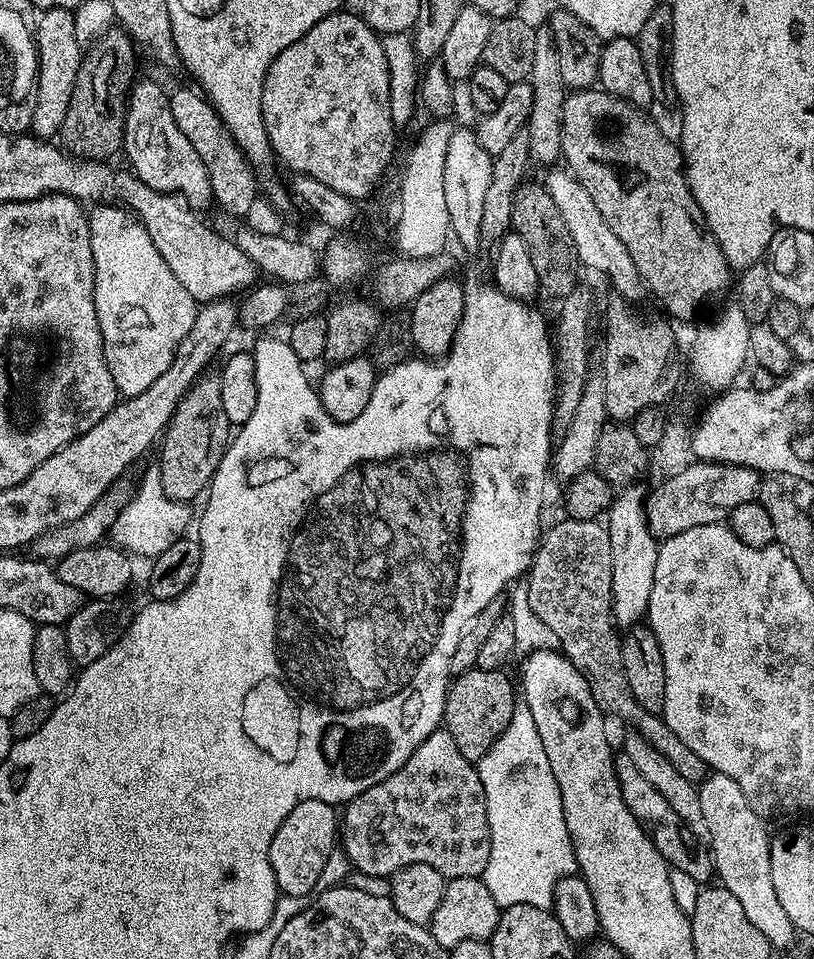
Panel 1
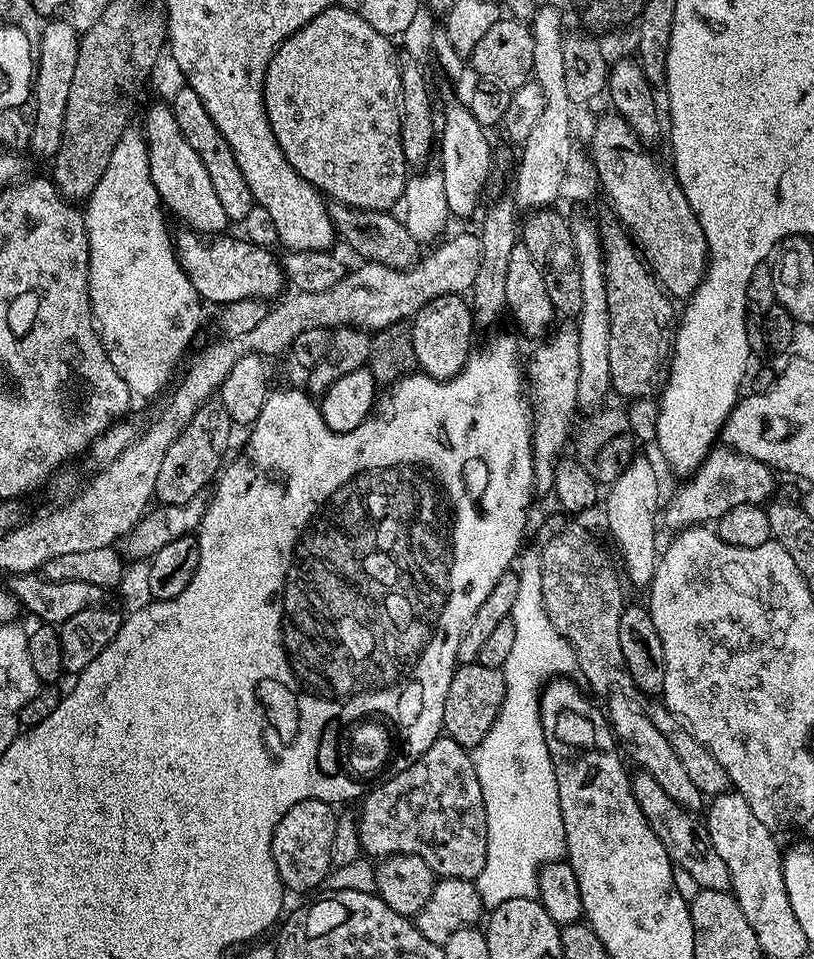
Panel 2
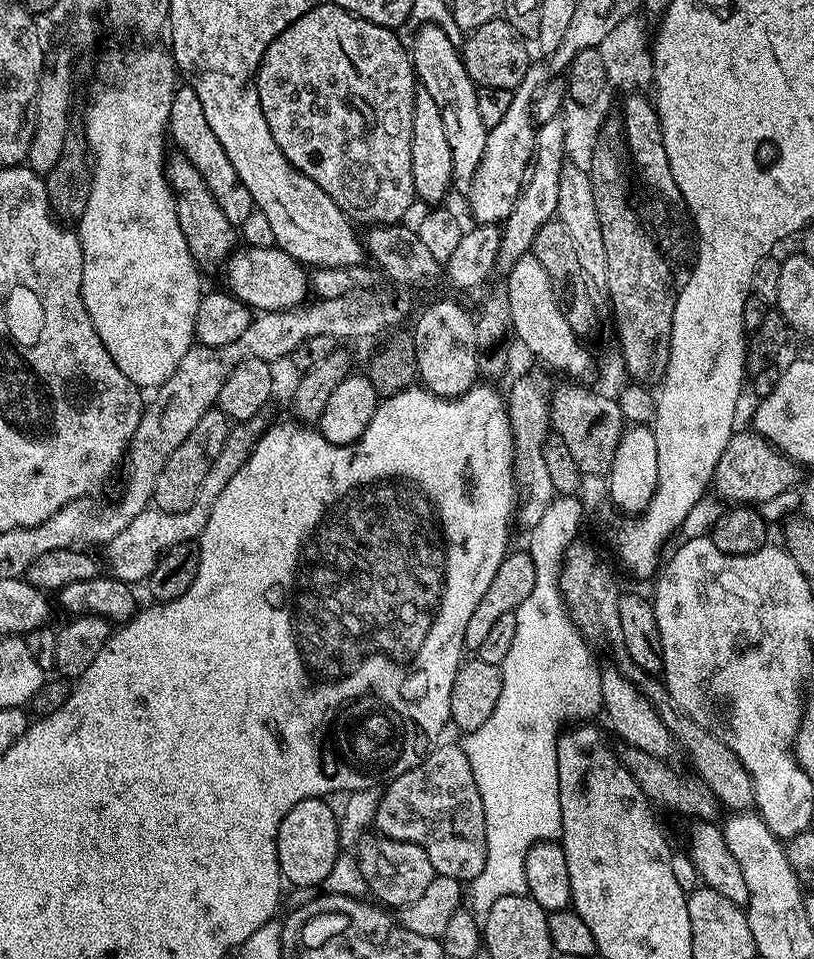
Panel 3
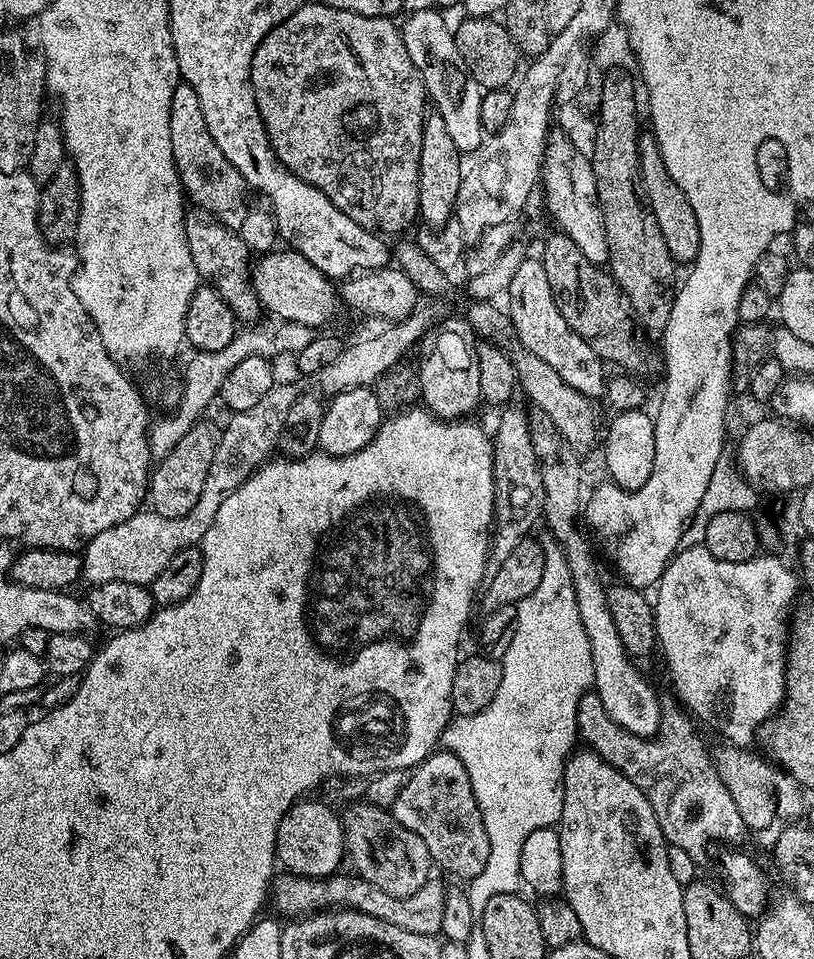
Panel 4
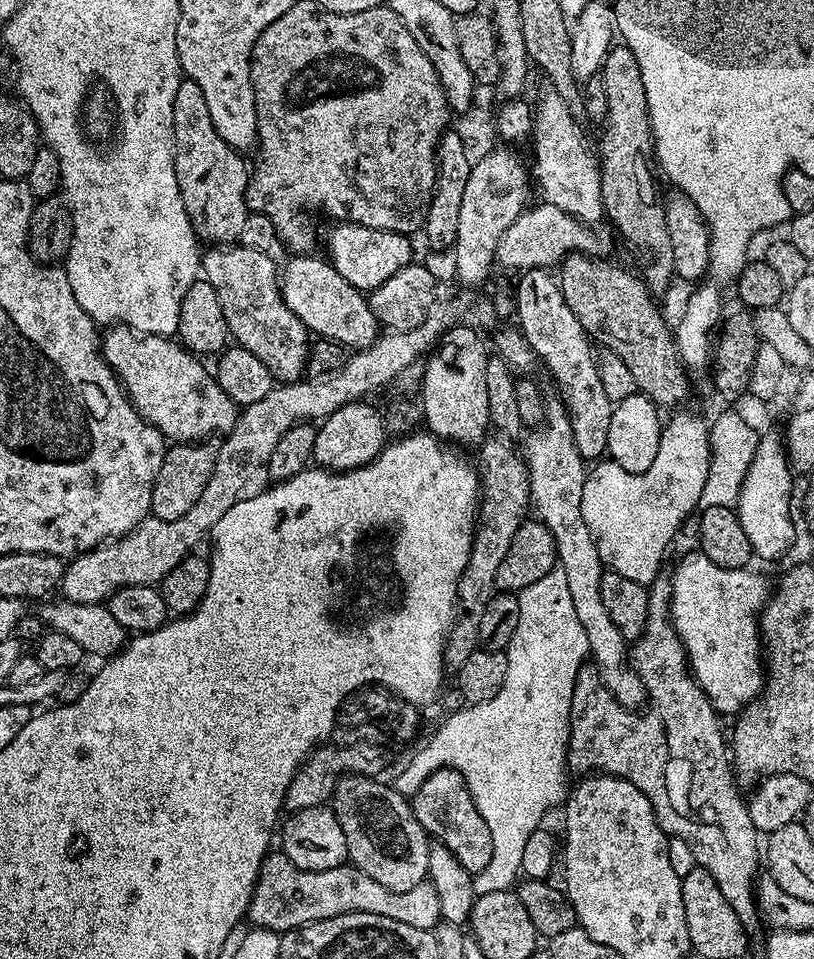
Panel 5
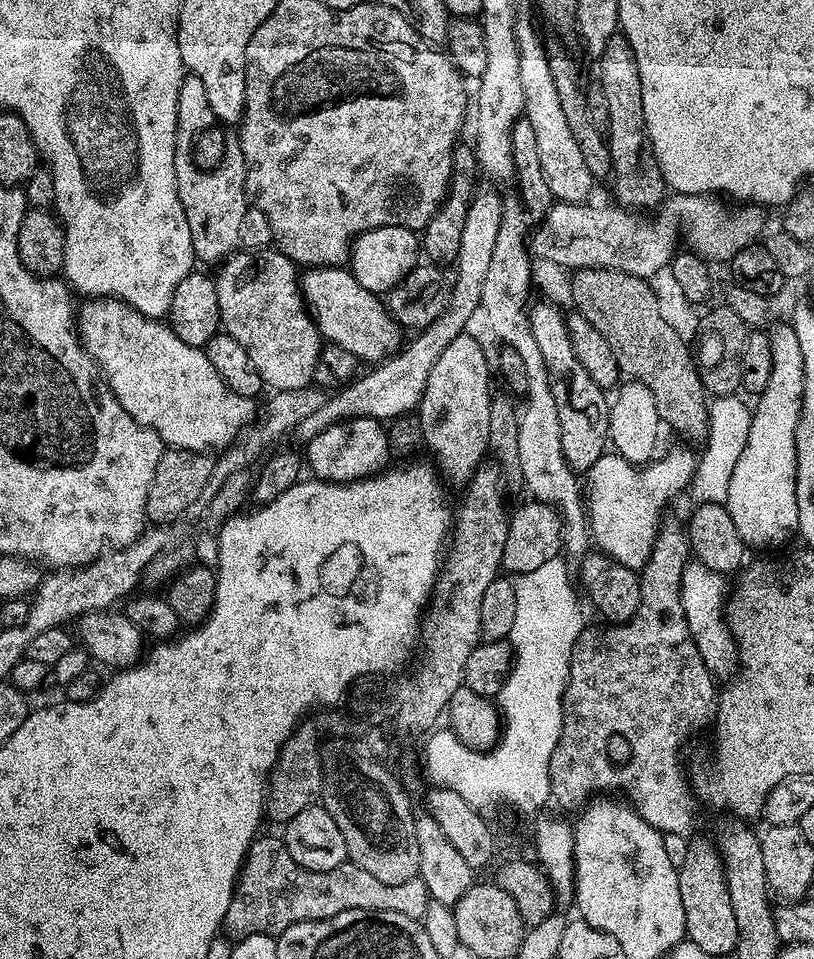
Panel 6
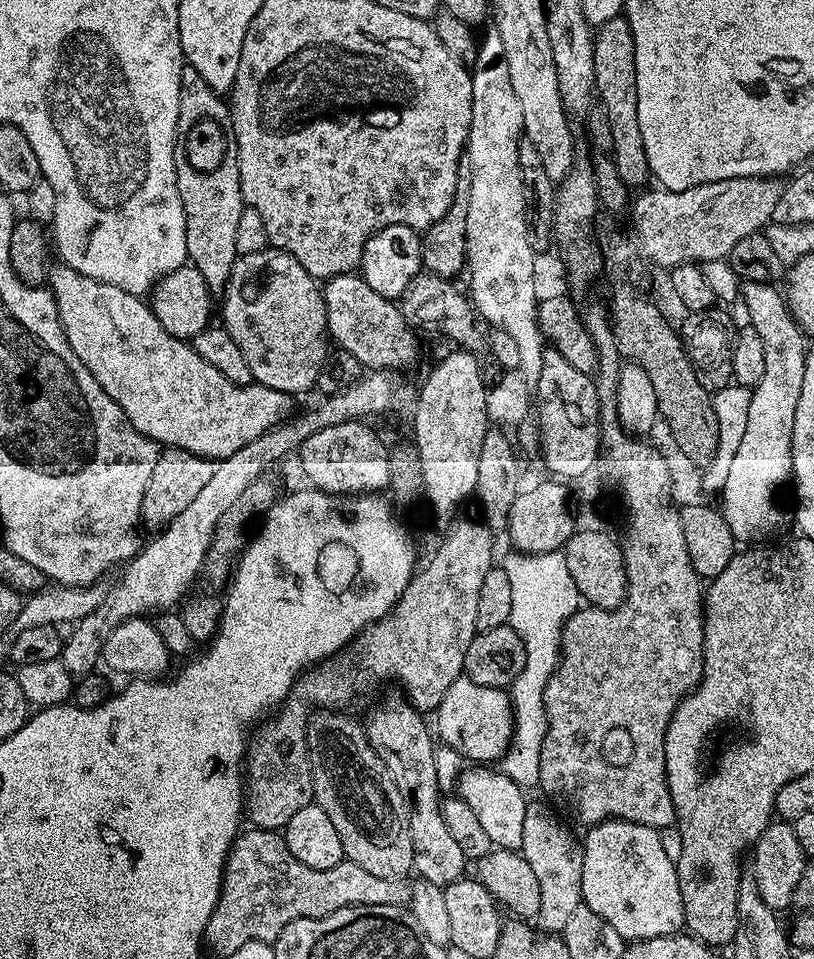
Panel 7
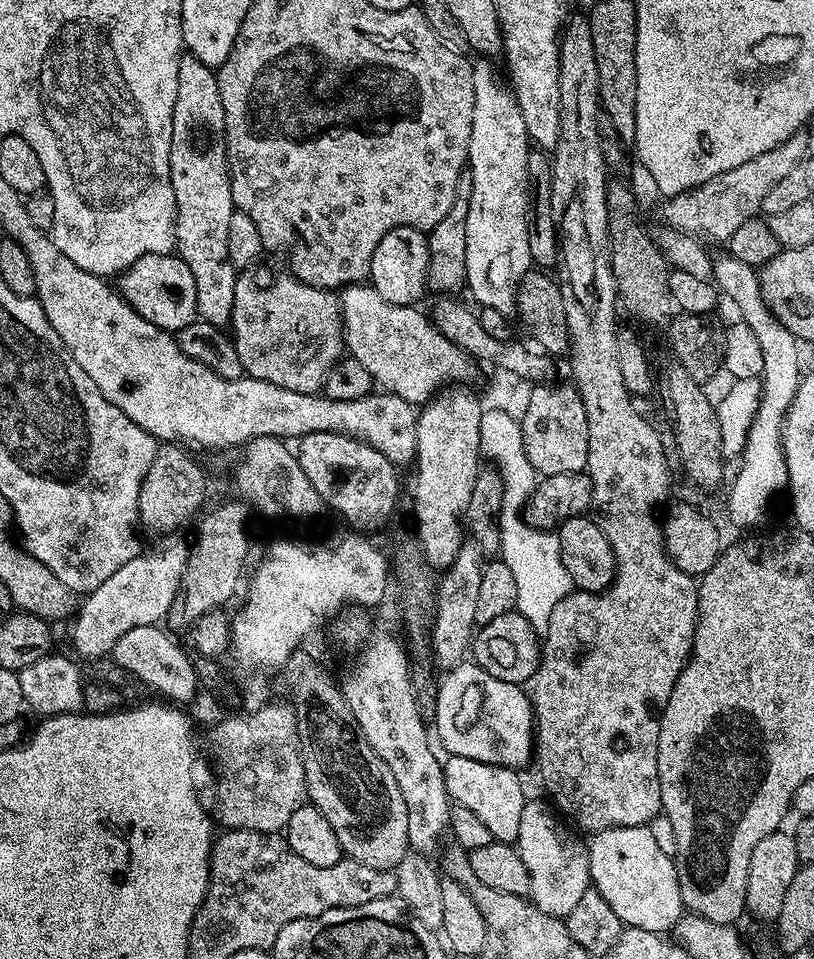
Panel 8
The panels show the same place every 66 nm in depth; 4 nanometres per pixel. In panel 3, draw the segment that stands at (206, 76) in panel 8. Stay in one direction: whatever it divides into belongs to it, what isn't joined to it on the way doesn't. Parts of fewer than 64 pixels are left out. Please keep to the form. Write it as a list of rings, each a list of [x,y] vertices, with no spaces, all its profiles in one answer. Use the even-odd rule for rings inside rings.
[[[177,87],[172,96],[168,136],[171,143],[173,140],[180,147],[177,148],[179,155],[187,158],[194,166],[194,170],[198,170],[198,174],[202,176],[202,182],[206,182],[210,194],[214,194],[214,202],[218,202],[222,214],[226,214],[228,221],[234,226],[246,222],[248,215],[254,211],[250,190],[242,186],[242,178],[238,178],[234,166],[230,166],[230,158],[226,158],[226,150],[222,150],[214,130],[210,130],[210,125],[206,122],[206,114],[202,110],[202,102],[192,88]]]

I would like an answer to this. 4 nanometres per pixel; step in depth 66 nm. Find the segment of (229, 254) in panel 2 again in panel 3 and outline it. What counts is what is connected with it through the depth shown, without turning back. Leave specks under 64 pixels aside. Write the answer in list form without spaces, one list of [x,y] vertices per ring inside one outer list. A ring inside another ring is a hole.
[[[241,247],[228,257],[227,268],[227,291],[257,313],[285,312],[288,308],[301,307],[309,299],[310,276],[305,265],[290,258],[290,254],[286,254],[278,247]]]

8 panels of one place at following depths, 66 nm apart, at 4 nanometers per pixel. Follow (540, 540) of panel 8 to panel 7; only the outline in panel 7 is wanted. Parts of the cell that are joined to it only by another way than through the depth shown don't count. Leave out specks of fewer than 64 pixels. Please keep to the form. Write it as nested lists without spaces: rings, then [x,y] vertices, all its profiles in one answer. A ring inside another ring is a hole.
[[[563,551],[546,554],[511,554],[502,560],[502,567],[510,578],[512,609],[508,623],[515,629],[526,646],[526,666],[522,674],[510,685],[512,708],[515,711],[515,728],[512,744],[502,759],[502,771],[521,786],[539,785],[540,755],[546,738],[548,722],[544,709],[546,684],[556,672],[560,660],[560,635],[564,624],[581,607],[578,586],[570,578]]]

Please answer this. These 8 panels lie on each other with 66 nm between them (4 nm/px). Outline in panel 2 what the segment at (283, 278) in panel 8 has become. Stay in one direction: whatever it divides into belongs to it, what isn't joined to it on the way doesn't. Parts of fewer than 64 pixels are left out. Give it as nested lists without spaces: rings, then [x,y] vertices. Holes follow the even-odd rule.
[[[167,103],[156,104],[145,114],[142,135],[148,143],[150,178],[158,190],[161,205],[184,223],[181,225],[200,233],[201,237],[227,233],[230,221],[214,190],[214,182],[210,182],[210,173],[202,166],[202,158],[194,154],[194,146],[190,146],[182,130],[178,130],[178,122]]]

